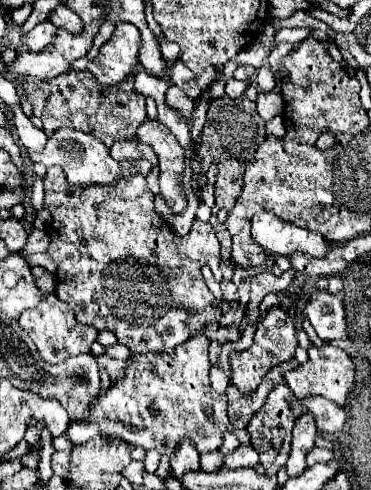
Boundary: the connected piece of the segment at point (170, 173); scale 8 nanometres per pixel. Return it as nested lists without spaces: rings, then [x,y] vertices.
[[[159,120],[143,122],[139,128],[137,140],[143,144],[153,146],[153,150],[159,156],[159,168],[161,168],[161,196],[171,206],[175,214],[185,212],[187,208],[187,194],[181,188],[181,178],[185,172],[185,150],[177,142],[177,138],[165,128]]]

